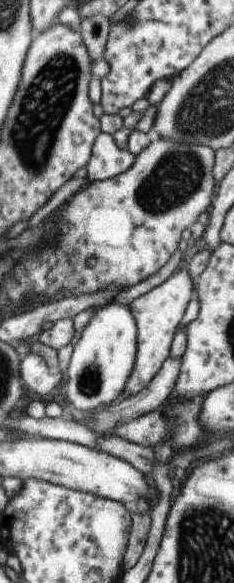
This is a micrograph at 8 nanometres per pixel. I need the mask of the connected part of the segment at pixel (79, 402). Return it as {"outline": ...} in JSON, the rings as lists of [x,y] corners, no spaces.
{"outline":[[[111,300],[95,311],[89,323],[79,330],[79,338],[72,346],[72,354],[67,363],[67,383],[65,401],[71,403],[77,410],[93,409],[98,405],[109,405],[115,399],[121,398],[126,381],[133,369],[136,354],[136,327],[128,306],[119,305]]]}

